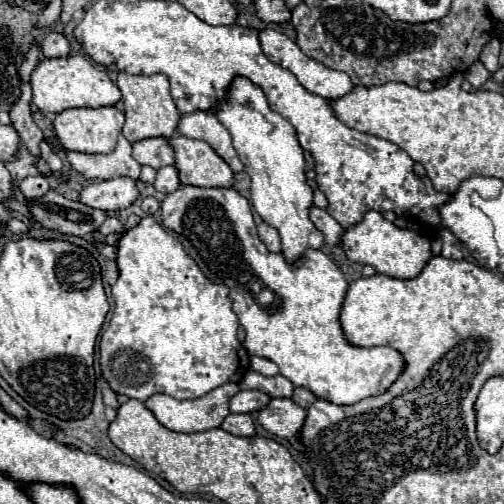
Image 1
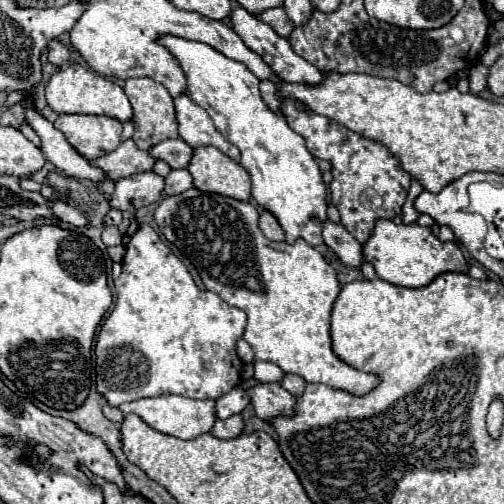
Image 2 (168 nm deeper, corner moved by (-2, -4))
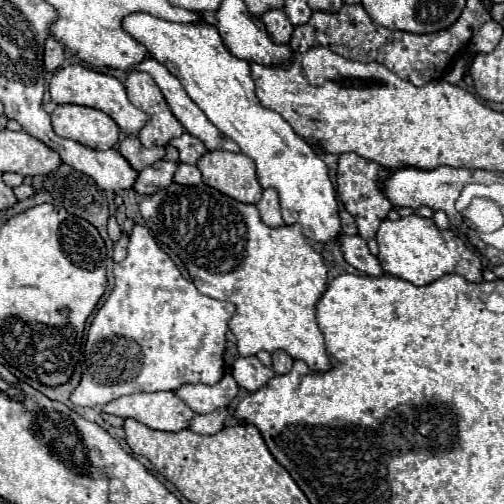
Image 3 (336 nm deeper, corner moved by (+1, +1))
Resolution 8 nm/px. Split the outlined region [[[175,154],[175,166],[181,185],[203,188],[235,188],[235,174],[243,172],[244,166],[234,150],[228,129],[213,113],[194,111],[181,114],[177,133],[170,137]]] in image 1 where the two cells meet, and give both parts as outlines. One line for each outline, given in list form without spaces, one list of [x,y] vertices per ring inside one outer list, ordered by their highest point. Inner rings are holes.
[[[194,111],[181,114],[177,133],[184,137],[206,141],[230,165],[235,174],[243,172],[244,166],[234,150],[228,129],[218,121],[213,113]]]
[[[176,133],[170,137],[169,143],[174,149],[181,185],[235,188],[234,171],[206,141]]]

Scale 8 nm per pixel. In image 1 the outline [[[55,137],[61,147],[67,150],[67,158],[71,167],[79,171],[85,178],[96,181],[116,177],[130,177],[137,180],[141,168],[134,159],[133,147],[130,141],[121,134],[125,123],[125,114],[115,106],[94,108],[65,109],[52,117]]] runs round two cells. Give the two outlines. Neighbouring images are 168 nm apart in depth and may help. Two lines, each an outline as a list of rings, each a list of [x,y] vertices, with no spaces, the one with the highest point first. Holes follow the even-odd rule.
[[[115,106],[65,109],[52,117],[55,137],[67,151],[89,154],[110,153],[117,145],[125,123],[125,114]]]
[[[121,134],[115,149],[110,153],[89,154],[67,151],[67,158],[71,167],[88,179],[99,181],[125,176],[137,180],[143,165],[134,159],[132,144]]]

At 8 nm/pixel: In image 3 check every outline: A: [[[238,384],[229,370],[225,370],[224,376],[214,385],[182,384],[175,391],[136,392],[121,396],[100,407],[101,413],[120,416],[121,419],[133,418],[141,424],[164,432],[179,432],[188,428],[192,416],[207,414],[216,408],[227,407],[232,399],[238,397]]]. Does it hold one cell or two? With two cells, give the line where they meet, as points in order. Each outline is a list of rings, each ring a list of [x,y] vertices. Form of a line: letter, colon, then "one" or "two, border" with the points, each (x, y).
A: two, border (175, 391), (174, 393), (196, 412)

